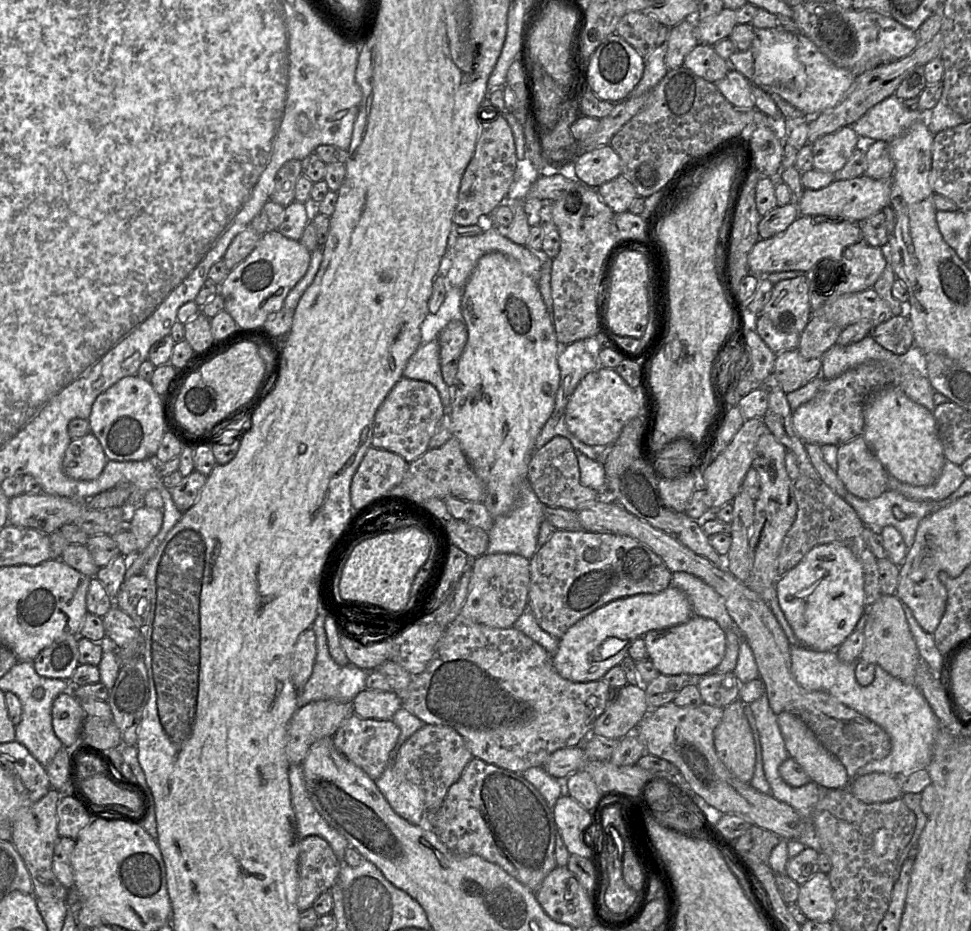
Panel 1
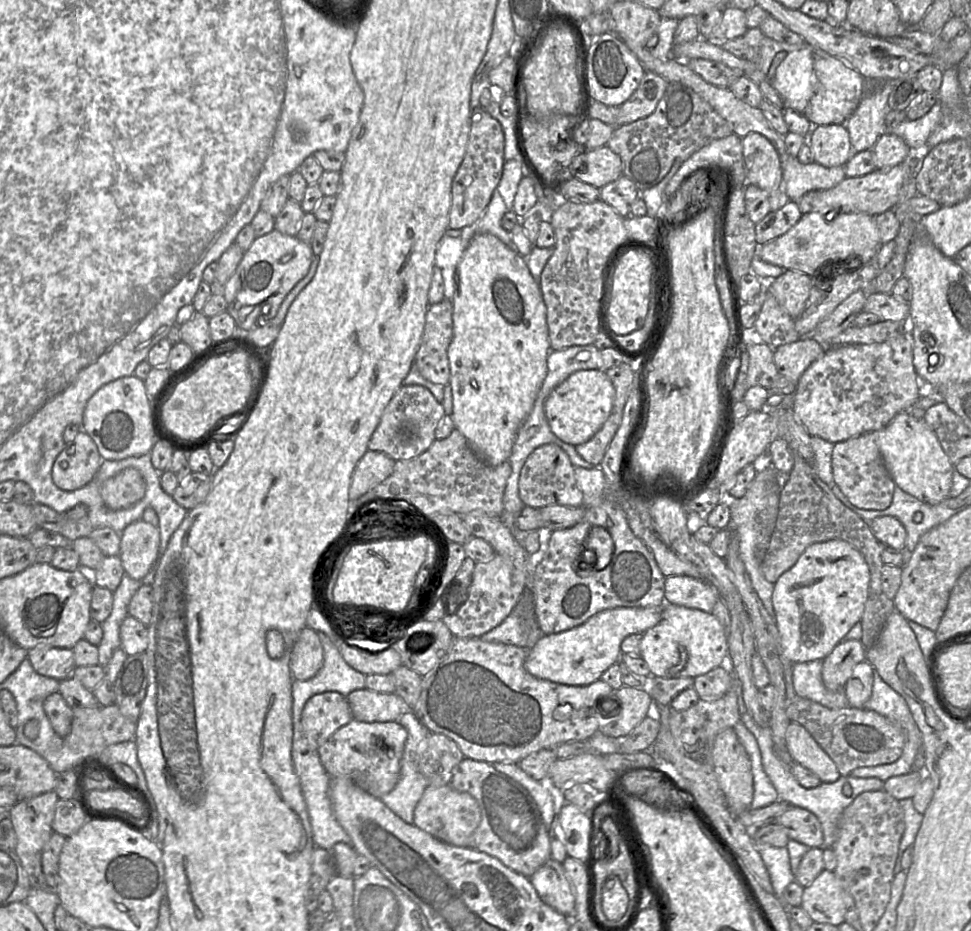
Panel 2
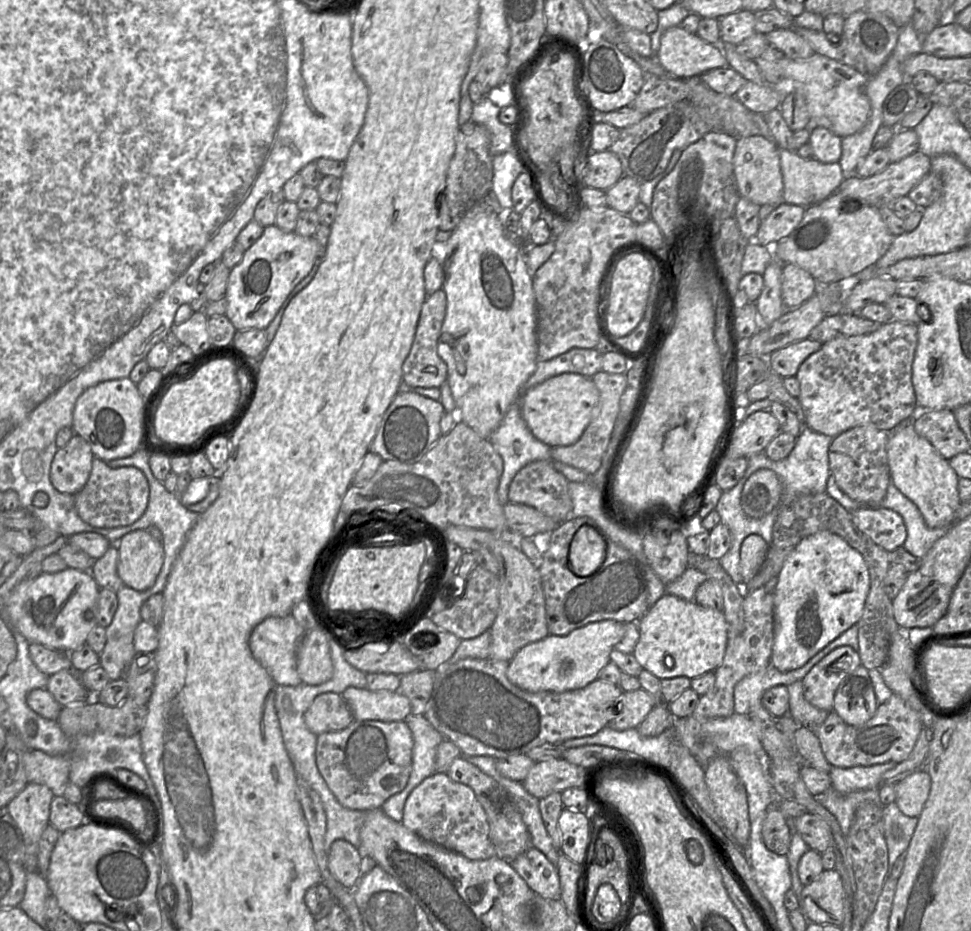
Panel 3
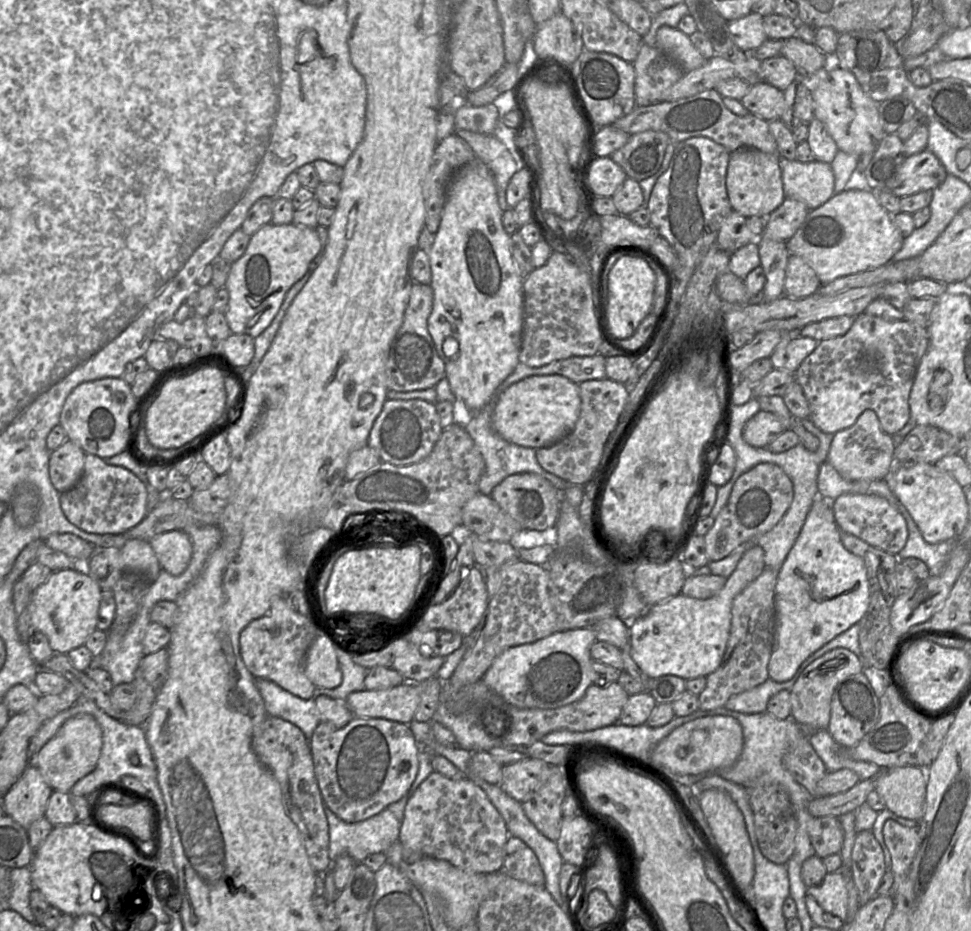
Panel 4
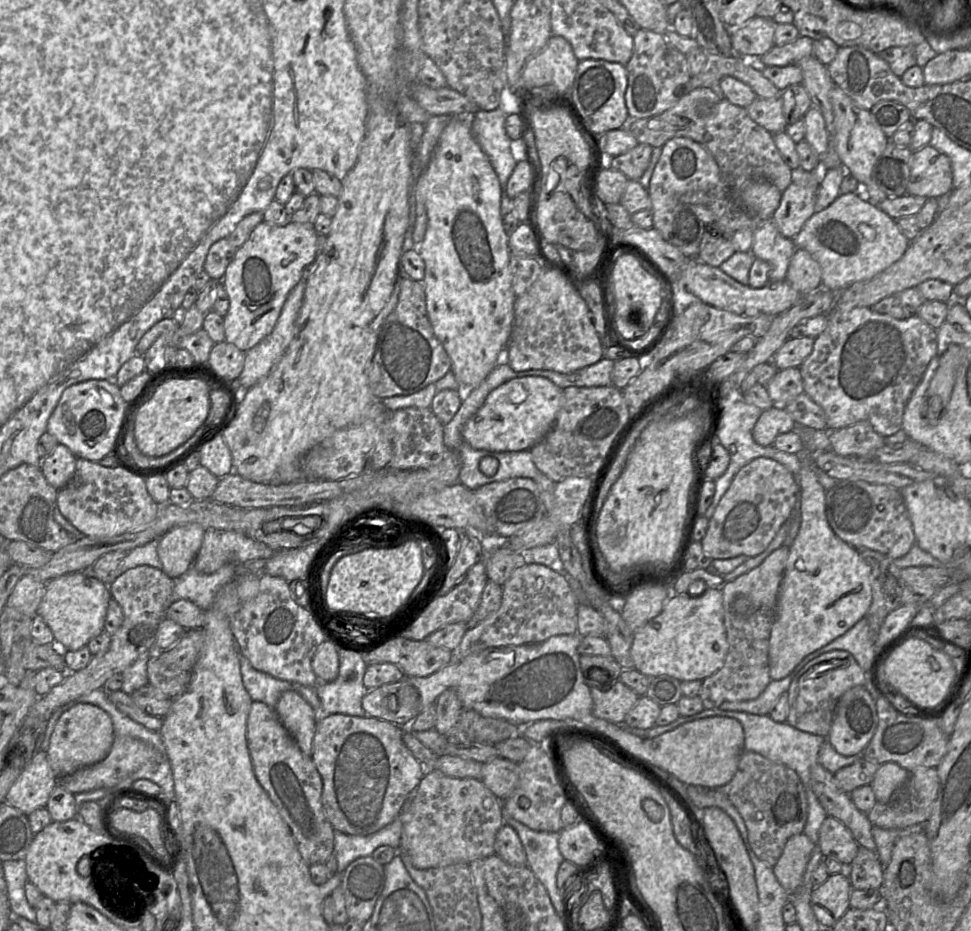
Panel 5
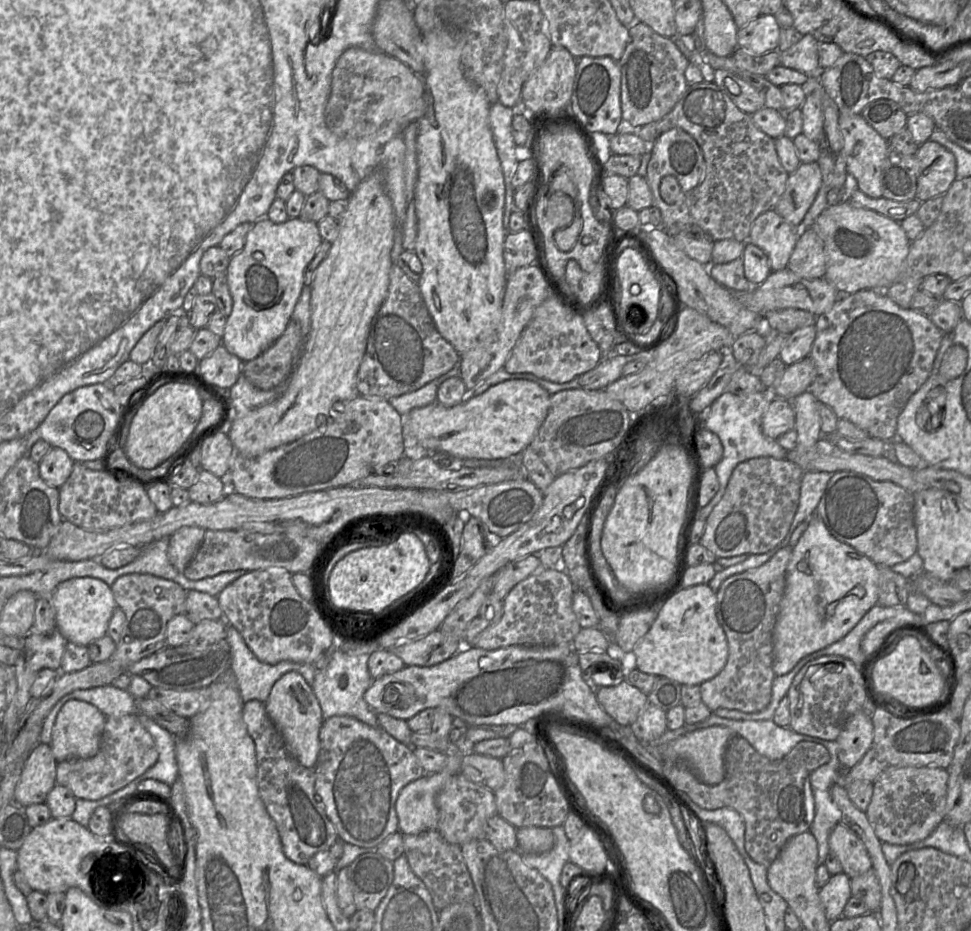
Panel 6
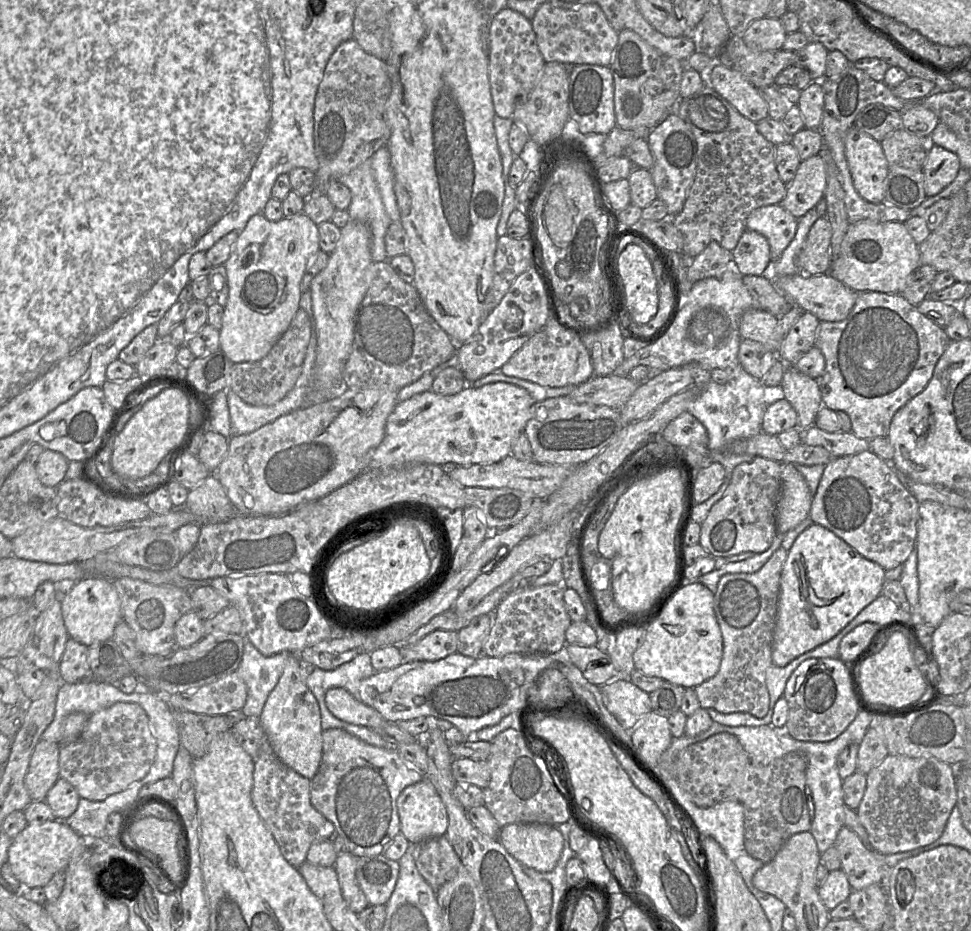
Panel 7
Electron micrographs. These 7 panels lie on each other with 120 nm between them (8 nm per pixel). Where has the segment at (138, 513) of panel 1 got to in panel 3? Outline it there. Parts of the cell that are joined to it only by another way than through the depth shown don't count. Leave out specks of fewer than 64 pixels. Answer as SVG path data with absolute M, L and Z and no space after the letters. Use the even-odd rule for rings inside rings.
M139 529L124 535L116 548L117 573L123 585L136 591L151 588L163 565L163 544L146 529Z

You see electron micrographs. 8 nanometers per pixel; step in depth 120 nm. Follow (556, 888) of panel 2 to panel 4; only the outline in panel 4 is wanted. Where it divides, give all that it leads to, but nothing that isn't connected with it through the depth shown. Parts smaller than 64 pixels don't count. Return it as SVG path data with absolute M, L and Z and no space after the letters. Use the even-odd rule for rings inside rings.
M509 835L503 864L503 871L509 876L531 885L545 887L545 876L539 860L521 839Z

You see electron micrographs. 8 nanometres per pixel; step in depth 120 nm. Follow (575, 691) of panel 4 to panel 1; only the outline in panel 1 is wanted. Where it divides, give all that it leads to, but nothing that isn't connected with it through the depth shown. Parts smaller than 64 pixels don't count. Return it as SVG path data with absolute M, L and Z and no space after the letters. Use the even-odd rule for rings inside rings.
M672 586L655 594L637 594L611 601L566 631L552 655L552 664L558 674L567 680L577 683L600 680L628 656L628 649L637 638L644 637L651 630L685 623L693 615L686 594Z

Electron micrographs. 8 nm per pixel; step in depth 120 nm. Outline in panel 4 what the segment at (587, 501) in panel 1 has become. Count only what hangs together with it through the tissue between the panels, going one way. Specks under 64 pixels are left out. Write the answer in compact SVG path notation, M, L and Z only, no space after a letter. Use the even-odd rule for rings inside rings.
M519 473L506 477L491 493L491 498L515 519L522 529L544 531L557 523L564 491L535 473Z

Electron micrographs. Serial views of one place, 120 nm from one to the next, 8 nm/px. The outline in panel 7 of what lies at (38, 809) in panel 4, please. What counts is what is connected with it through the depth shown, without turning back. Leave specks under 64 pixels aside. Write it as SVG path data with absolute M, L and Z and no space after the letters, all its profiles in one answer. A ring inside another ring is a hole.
M40 739L31 755L25 786L32 801L45 800L48 791L60 778L60 744Z

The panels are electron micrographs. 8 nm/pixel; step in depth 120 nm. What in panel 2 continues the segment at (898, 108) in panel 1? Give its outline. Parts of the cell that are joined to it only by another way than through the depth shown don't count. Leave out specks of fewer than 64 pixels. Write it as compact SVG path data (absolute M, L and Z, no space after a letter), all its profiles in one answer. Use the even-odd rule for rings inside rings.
M937 101L923 117L912 121L905 119L894 127L890 133L901 137L910 149L917 149L926 144L927 139L943 118L943 108Z

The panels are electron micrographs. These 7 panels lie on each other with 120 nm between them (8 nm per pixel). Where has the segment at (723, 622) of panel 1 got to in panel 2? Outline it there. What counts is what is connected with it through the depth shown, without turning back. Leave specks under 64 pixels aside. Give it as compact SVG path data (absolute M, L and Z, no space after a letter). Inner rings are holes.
M674 575L665 579L665 603L712 613L718 599L718 592L705 580L685 575Z

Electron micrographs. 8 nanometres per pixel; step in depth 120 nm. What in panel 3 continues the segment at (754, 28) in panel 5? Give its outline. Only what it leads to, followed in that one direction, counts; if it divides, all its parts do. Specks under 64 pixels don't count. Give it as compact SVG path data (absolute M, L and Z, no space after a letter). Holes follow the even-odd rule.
M741 9L718 19L721 43L737 45L751 36L754 30L754 13Z

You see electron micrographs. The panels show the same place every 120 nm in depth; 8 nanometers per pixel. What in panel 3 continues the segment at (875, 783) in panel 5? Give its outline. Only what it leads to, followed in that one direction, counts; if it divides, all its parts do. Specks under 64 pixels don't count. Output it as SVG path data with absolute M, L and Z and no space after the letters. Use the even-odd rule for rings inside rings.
M920 770L894 784L895 803L908 817L918 818L931 789L931 778L926 770Z

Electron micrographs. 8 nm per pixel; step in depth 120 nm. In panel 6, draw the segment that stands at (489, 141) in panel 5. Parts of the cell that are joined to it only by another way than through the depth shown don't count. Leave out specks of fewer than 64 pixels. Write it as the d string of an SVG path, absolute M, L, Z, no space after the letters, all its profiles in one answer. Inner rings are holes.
M499 102L491 104L489 113L490 128L501 163L505 186L511 186L518 161L515 156L516 144L512 135L512 108Z

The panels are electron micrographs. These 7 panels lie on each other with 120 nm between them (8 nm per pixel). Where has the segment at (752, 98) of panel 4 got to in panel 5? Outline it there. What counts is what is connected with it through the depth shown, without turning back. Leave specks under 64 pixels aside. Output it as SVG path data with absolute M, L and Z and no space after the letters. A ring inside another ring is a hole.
M781 94L779 97L769 99L756 97L746 110L754 122L770 133L786 131L787 123L782 108Z

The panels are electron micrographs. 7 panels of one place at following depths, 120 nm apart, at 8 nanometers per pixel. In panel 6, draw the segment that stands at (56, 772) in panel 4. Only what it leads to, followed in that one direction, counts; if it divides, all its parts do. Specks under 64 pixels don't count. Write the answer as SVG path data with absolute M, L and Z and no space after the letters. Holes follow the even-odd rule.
M80 700L68 701L52 731L50 746L57 762L95 756L105 722L106 716L96 706Z

